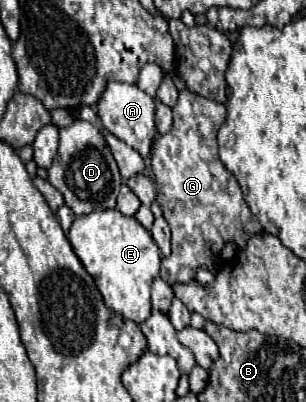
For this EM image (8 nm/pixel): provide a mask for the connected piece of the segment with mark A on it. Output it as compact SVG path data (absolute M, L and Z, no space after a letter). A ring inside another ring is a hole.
M109 82L107 90L103 92L103 98L97 104L97 112L101 118L101 124L115 134L119 140L135 148L143 158L151 154L151 146L157 134L155 128L155 100L145 94L135 84L123 84L123 82Z

